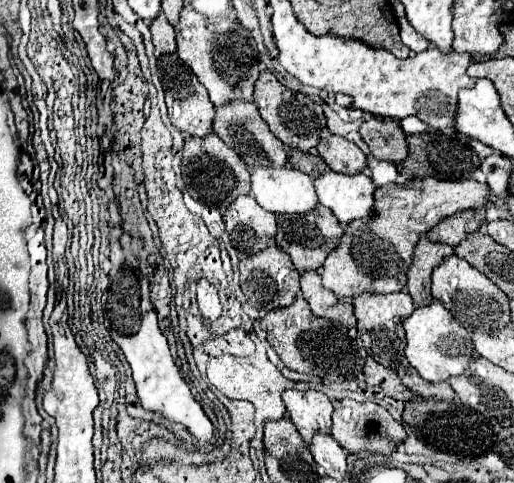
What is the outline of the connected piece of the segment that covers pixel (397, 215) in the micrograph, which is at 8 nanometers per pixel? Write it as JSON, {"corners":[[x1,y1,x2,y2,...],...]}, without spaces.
{"corners":[[415,178,407,184,387,184,375,190,375,216,369,222,351,222,345,228,335,250,323,264,323,286,339,298,353,298,361,292,401,292,407,282,407,270,411,264,413,248,421,234,431,230,441,218,453,216,459,210,483,208,489,202,489,188,477,180,437,180,437,178]]}

